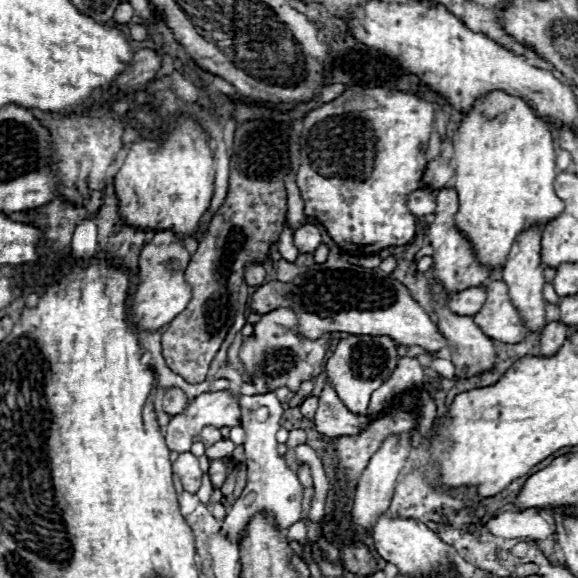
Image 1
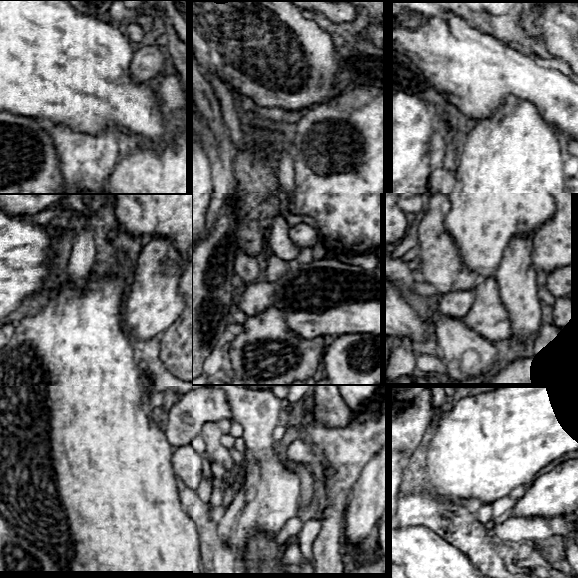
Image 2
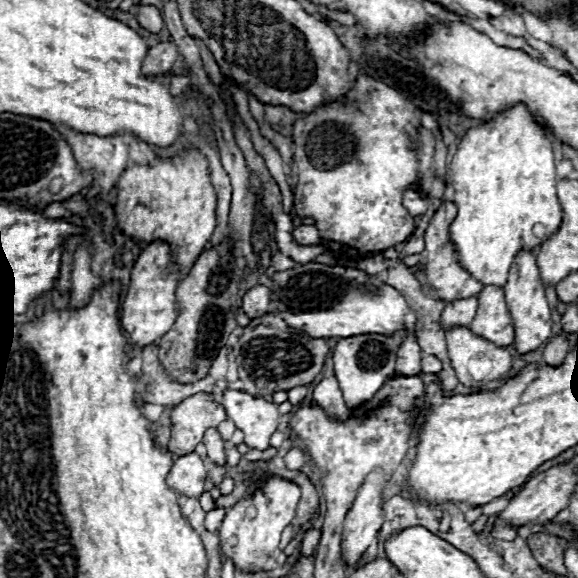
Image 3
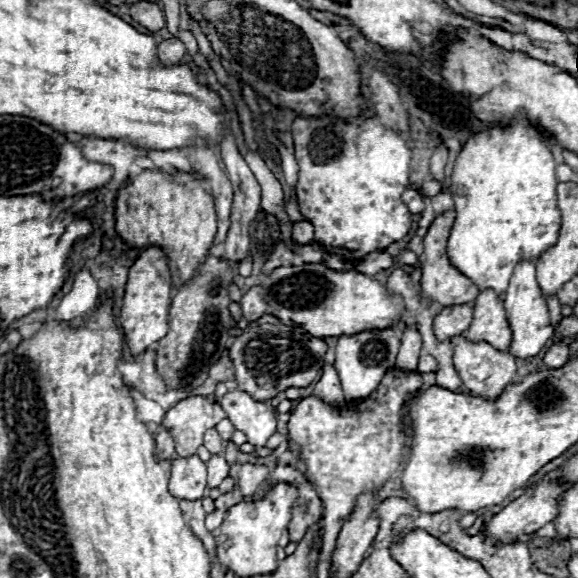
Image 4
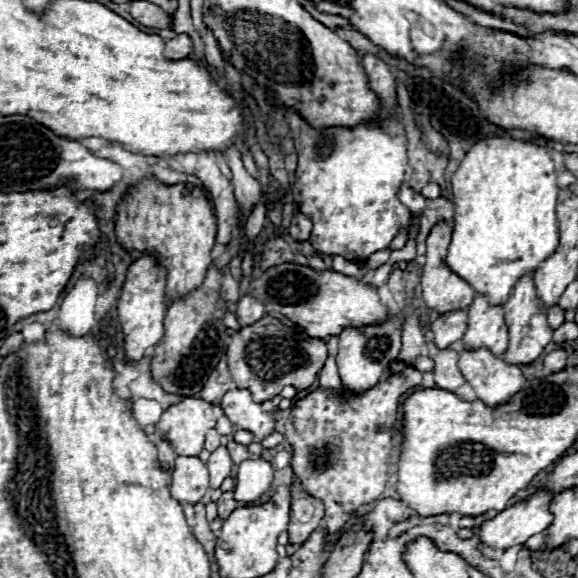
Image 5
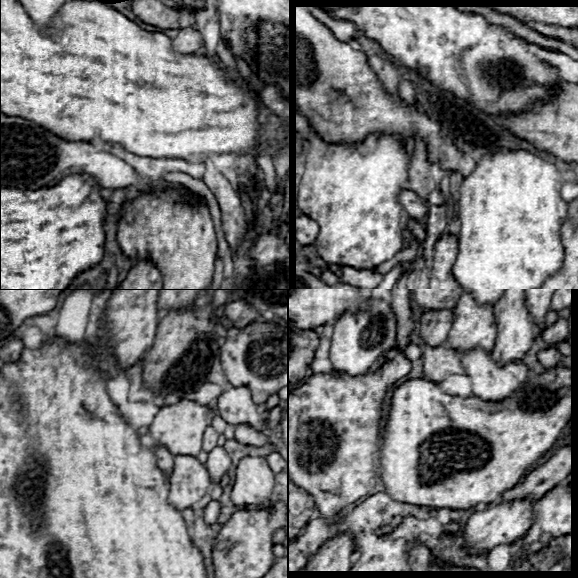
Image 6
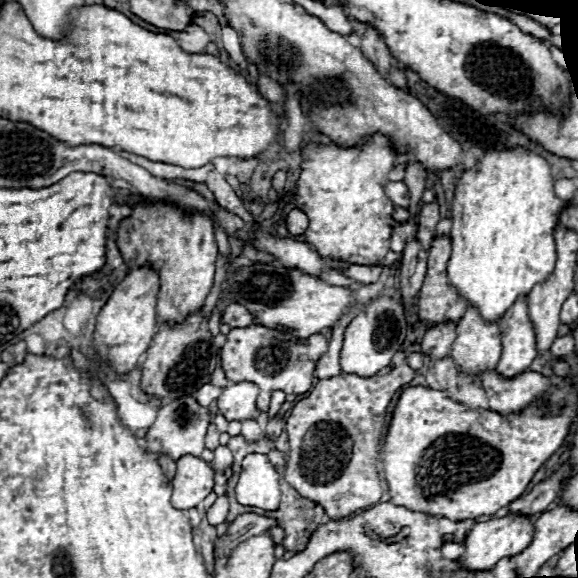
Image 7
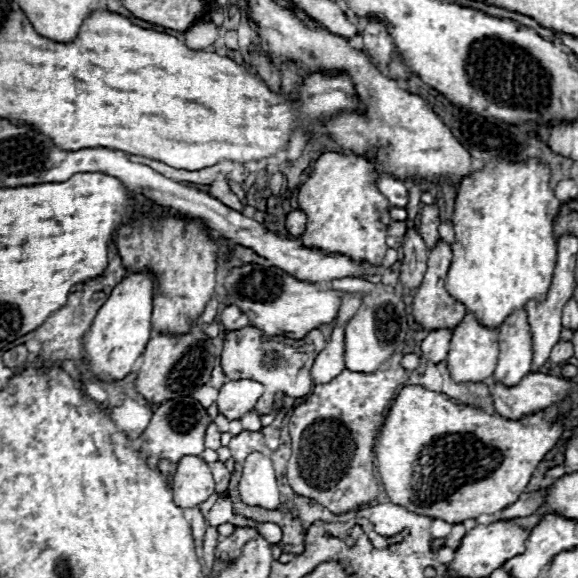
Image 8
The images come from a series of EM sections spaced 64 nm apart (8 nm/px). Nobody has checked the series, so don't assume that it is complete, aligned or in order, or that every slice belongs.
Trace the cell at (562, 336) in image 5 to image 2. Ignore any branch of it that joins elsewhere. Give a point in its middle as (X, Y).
(565, 313)

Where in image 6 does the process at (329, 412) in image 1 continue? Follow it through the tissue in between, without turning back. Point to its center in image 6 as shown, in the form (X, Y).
(322, 363)

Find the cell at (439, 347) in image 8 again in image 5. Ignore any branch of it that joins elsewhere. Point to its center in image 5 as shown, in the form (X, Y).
(447, 330)

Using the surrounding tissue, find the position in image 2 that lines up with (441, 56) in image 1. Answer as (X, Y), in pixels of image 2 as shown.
(449, 58)

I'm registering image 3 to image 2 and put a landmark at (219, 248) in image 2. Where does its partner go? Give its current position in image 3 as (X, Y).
(224, 250)

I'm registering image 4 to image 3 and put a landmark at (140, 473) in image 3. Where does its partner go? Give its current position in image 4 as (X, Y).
(140, 473)

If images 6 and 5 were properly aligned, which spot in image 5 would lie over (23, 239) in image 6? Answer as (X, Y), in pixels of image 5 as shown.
(22, 240)

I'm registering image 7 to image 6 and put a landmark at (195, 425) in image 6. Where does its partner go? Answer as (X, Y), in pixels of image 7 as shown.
(198, 425)

